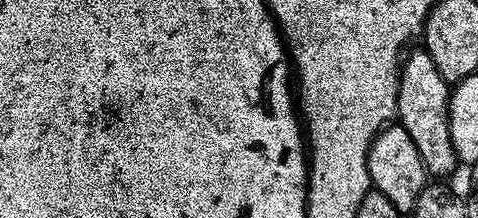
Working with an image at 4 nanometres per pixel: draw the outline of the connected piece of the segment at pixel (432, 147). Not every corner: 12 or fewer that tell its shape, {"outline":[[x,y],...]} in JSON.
{"outline":[[425,50],[399,70],[397,120],[428,173],[457,165],[451,88]]}

